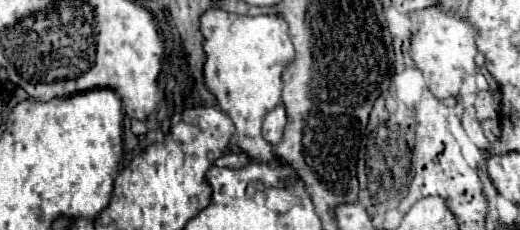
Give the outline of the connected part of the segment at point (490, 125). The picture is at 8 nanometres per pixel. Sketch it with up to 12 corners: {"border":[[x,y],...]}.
{"border":[[497,119],[481,121],[485,137],[491,143],[499,139],[501,127]]}

